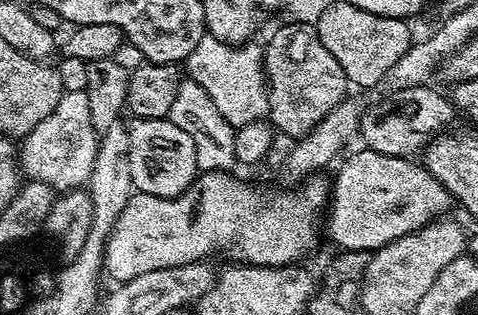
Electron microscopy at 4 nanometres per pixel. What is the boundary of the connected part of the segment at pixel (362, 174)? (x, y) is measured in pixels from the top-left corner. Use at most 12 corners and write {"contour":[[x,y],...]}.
{"contour":[[360,148],[333,177],[325,234],[374,252],[453,206],[411,158]]}

